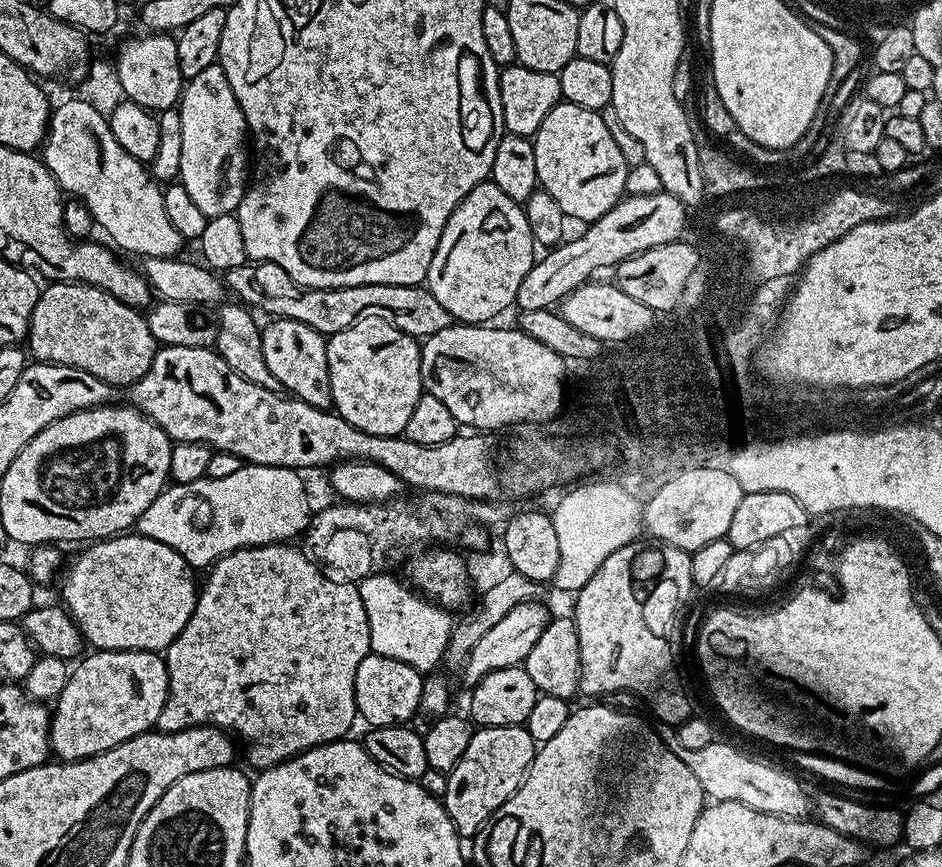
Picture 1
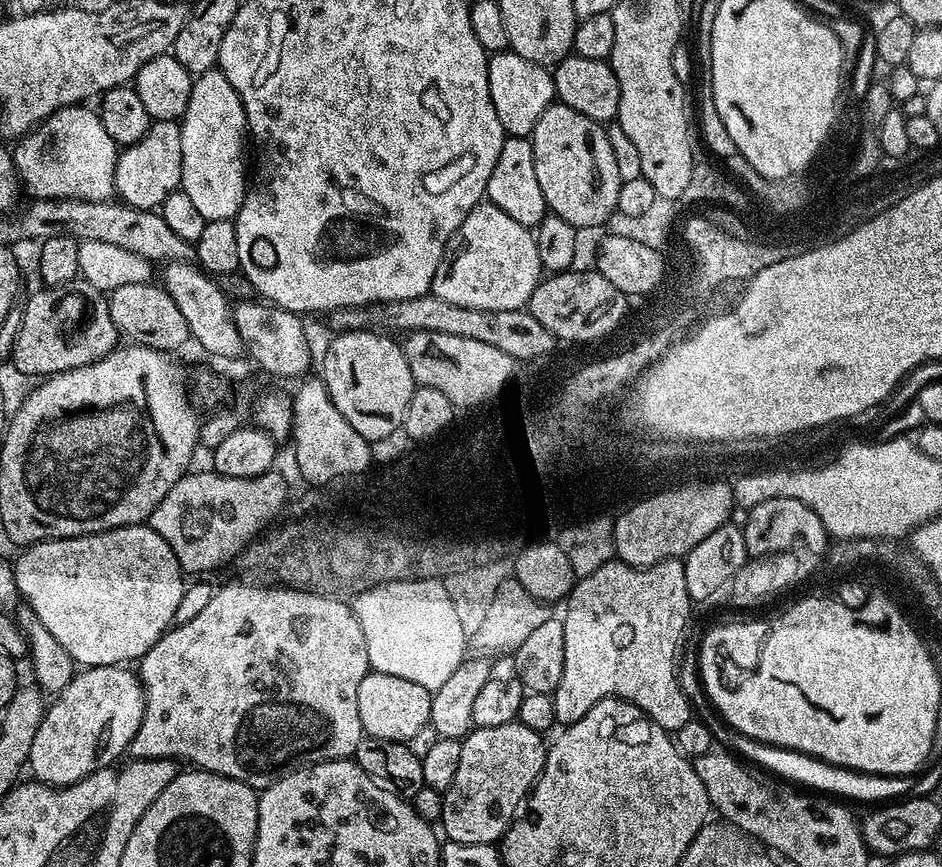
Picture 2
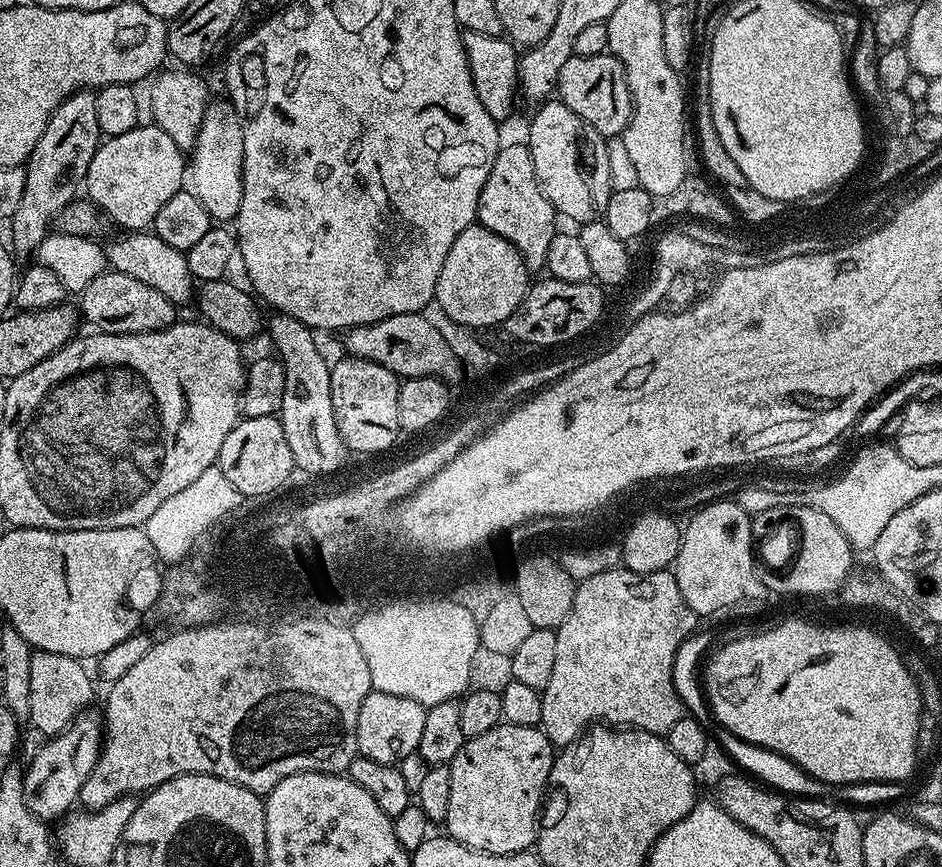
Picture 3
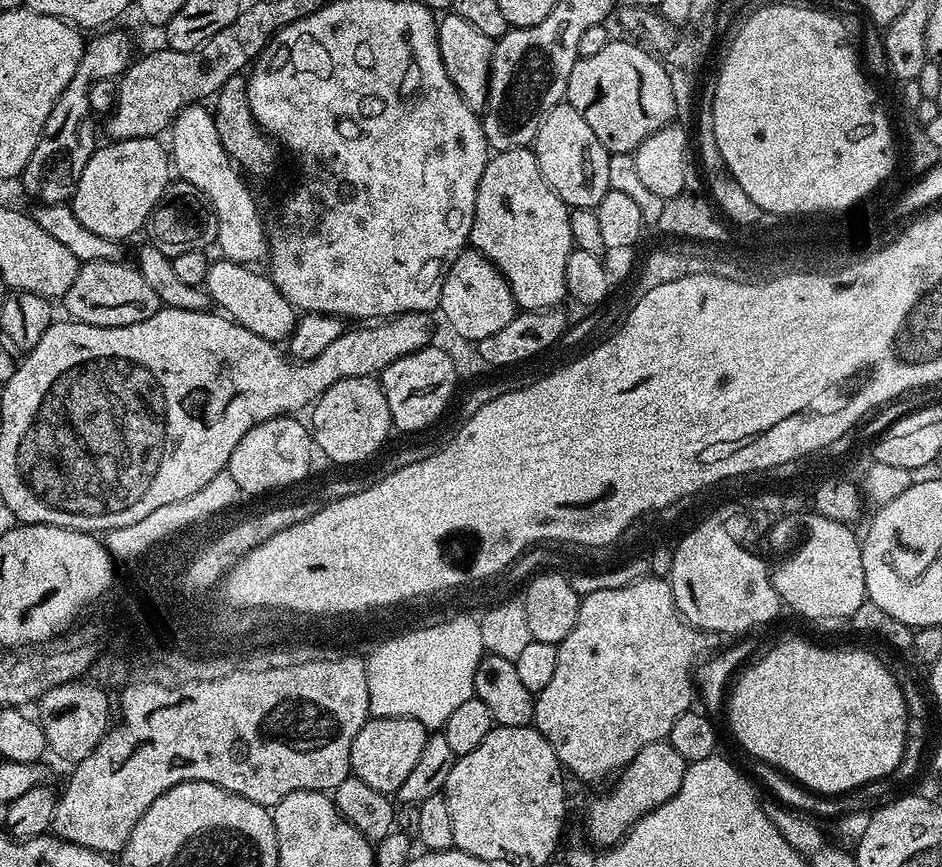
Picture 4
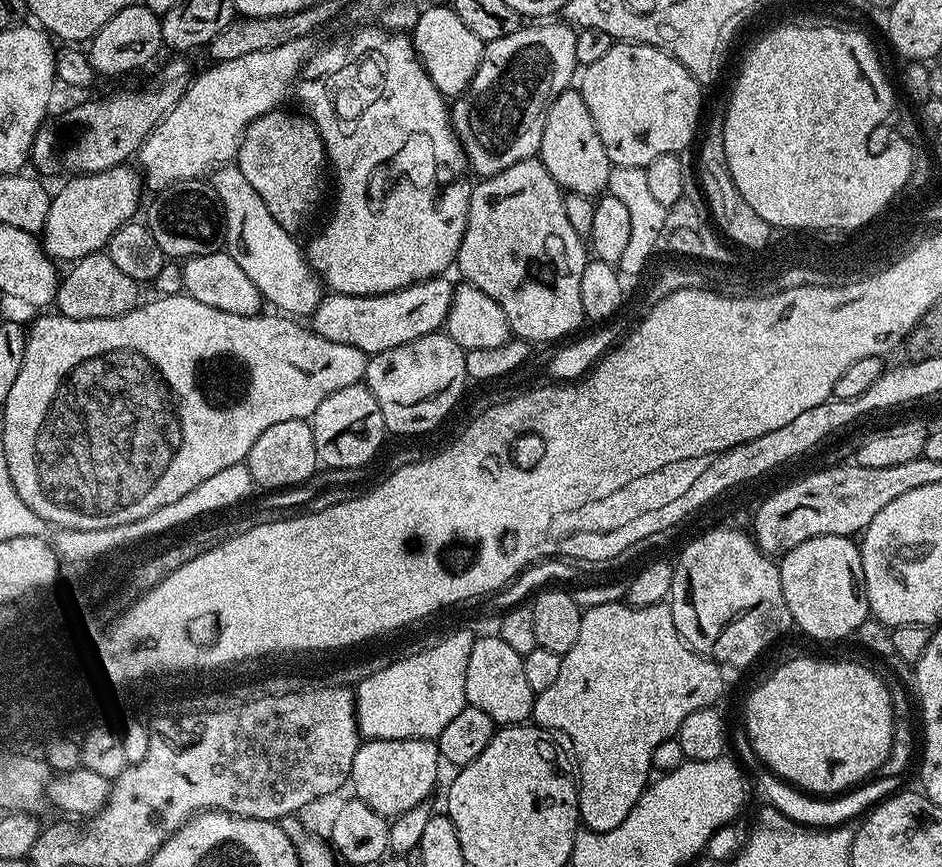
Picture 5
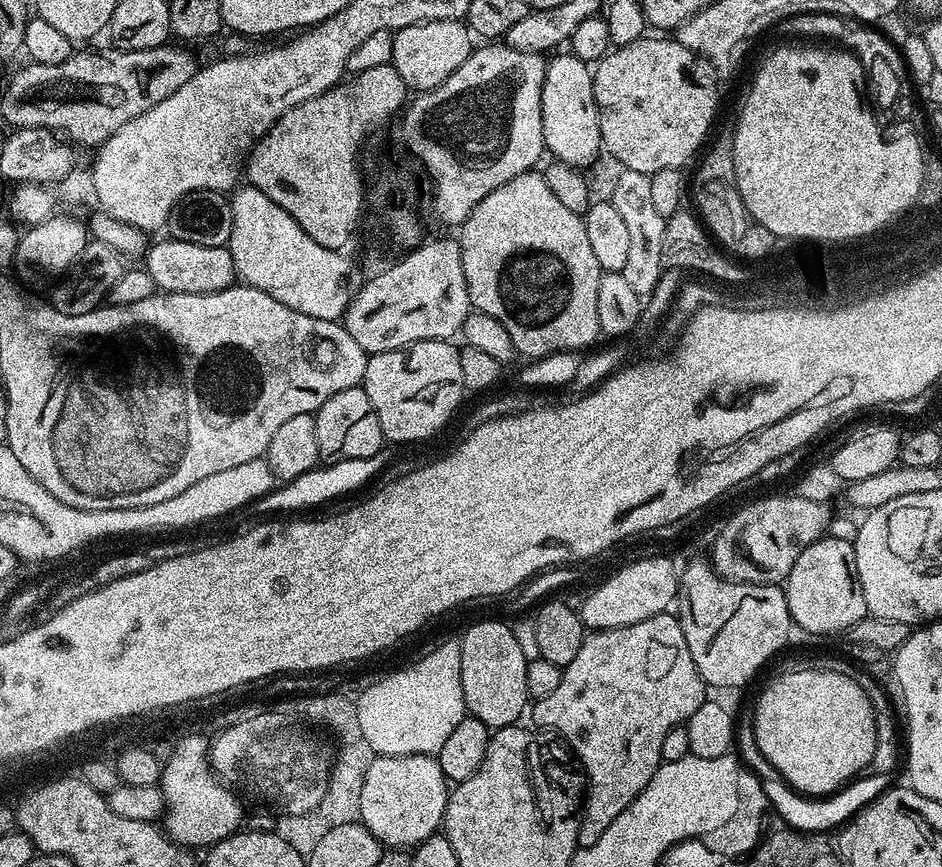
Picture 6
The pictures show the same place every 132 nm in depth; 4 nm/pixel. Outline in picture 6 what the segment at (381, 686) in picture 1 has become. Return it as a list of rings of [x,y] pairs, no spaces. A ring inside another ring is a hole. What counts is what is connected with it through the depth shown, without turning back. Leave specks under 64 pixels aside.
[[[410,754],[409,756],[376,756],[375,760],[370,762],[369,769],[366,770],[365,781],[362,785],[361,798],[361,814],[359,823],[366,826],[366,830],[370,830],[370,834],[374,834],[374,838],[378,838],[378,842],[385,849],[402,848],[405,850],[415,849],[416,845],[422,843],[426,838],[437,835],[438,829],[444,822],[444,807],[448,801],[448,794],[450,791],[449,781],[444,779],[442,774],[442,766],[439,759],[435,755],[423,756],[422,754]]]

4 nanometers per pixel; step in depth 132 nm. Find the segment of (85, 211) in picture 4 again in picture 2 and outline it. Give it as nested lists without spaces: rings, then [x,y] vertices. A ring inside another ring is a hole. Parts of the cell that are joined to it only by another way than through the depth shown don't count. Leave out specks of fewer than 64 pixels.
[[[153,120],[146,134],[116,157],[115,195],[132,208],[159,209],[161,202],[180,188],[181,178],[182,134],[174,120]]]

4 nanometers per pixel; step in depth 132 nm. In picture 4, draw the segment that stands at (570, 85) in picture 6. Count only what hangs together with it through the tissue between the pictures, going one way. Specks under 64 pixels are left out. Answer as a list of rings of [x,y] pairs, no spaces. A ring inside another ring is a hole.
[[[567,102],[554,105],[542,118],[538,126],[538,134],[534,141],[536,161],[542,170],[542,178],[562,198],[569,209],[590,208],[595,209],[598,202],[609,190],[610,166],[608,165],[609,153],[598,142],[594,130],[574,106]]]

